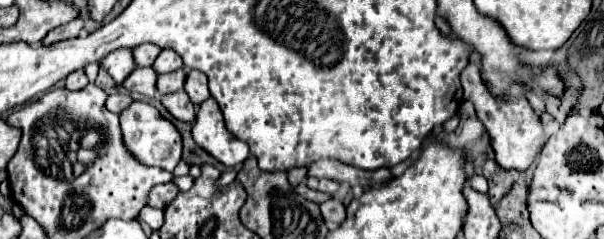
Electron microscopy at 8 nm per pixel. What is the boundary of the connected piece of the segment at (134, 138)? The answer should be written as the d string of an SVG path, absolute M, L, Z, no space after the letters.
M133 102L129 108L125 108L119 114L119 118L121 118L121 130L127 150L147 166L159 166L167 172L173 172L173 168L181 160L181 148L183 148L179 130L169 120L165 120L155 106L147 102Z

